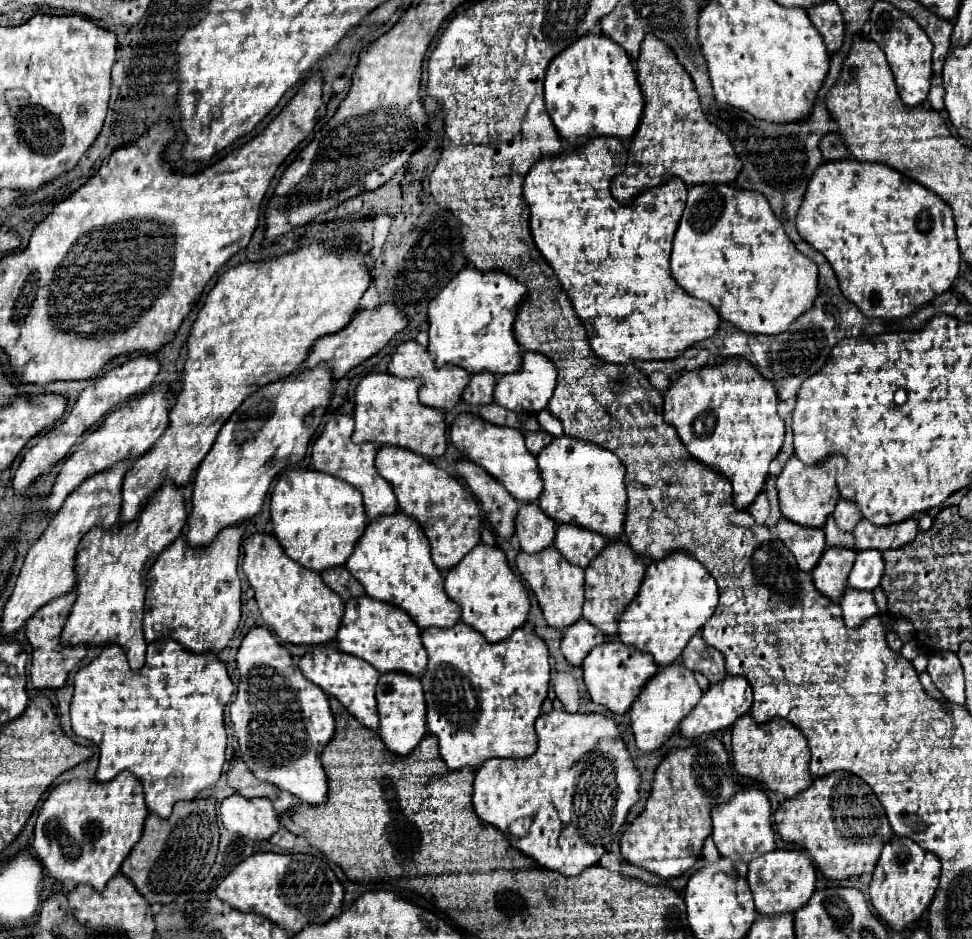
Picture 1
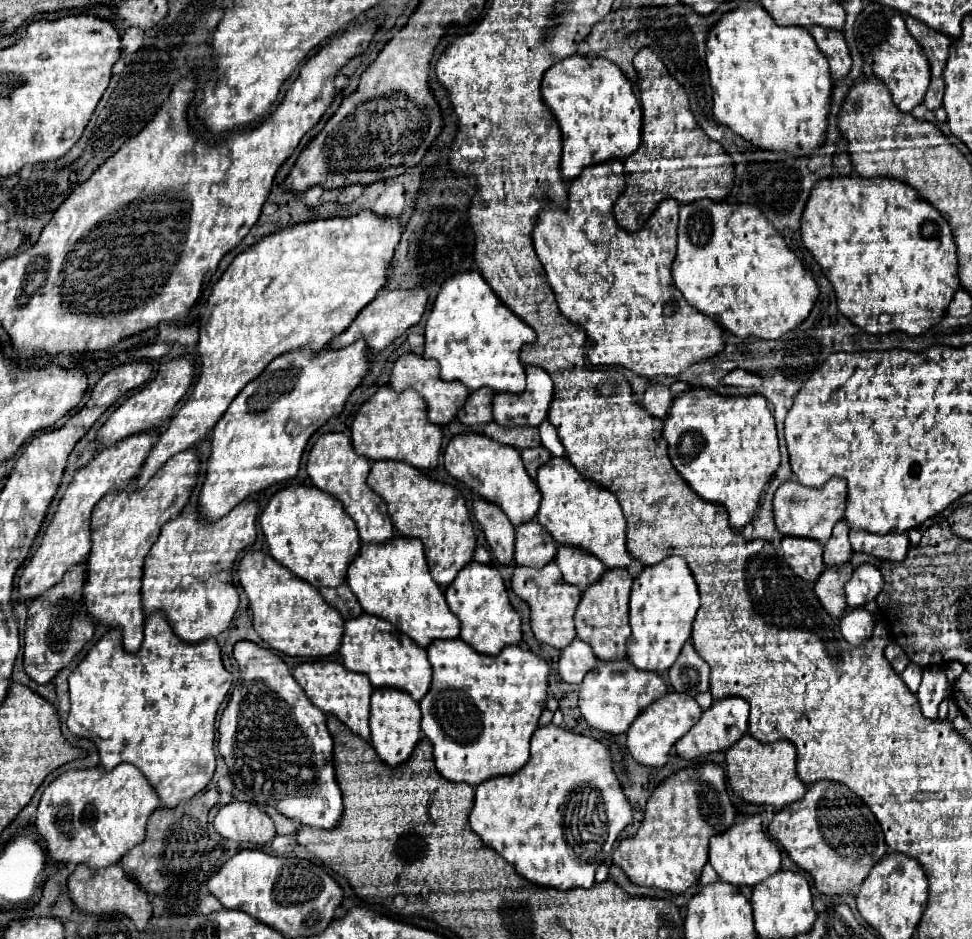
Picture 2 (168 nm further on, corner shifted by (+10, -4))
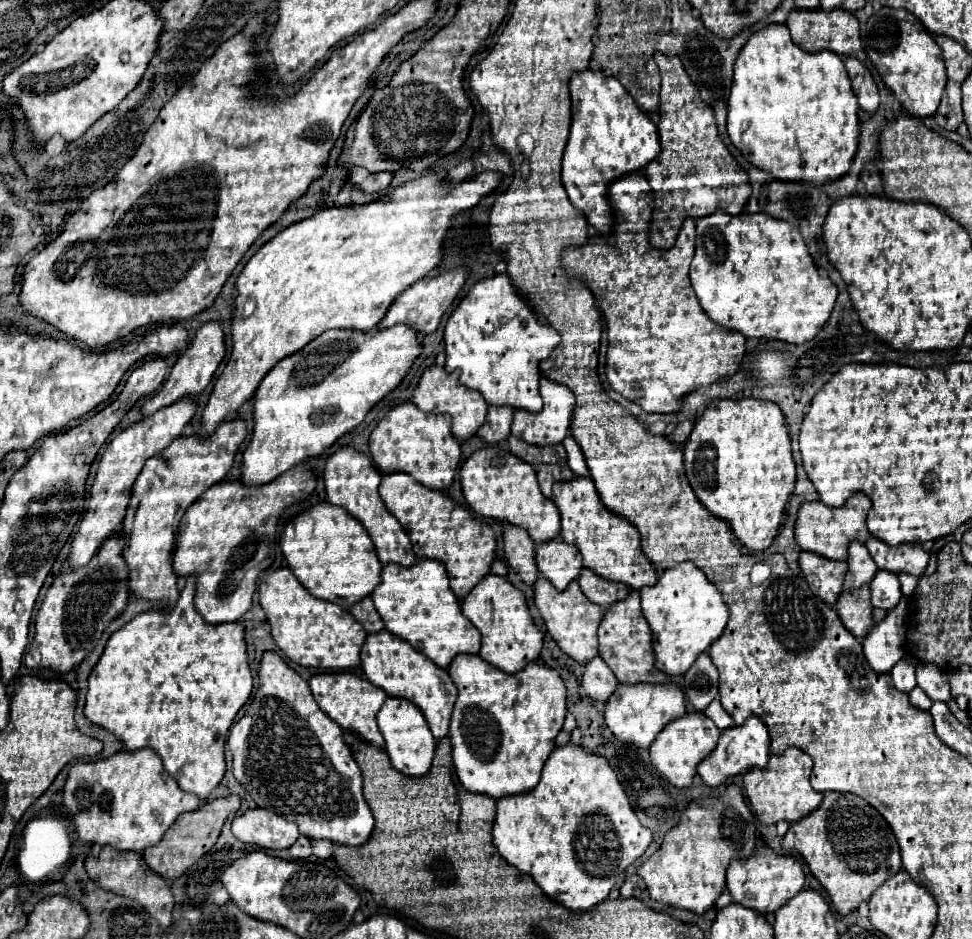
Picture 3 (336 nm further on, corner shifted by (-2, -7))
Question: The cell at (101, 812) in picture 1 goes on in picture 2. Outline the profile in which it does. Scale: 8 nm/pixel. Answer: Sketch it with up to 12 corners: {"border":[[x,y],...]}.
{"border":[[137,767],[67,771],[35,829],[55,861],[101,869],[161,801]]}

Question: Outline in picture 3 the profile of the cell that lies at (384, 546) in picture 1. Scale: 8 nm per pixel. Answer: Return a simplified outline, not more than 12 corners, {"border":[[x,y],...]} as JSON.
{"border":[[443,562],[385,564],[385,630],[437,666],[477,654]]}

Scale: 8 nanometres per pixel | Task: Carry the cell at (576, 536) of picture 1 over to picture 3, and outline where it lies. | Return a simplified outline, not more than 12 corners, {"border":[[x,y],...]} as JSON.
{"border":[[581,570],[579,586],[591,602],[607,608],[629,588]]}

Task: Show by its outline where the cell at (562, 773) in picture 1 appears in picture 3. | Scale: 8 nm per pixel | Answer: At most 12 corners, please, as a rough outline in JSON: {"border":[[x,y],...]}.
{"border":[[573,742],[497,800],[495,848],[591,910],[651,830],[609,762]]}

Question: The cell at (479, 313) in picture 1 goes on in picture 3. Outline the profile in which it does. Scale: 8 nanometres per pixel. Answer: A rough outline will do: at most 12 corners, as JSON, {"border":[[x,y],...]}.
{"border":[[505,274],[445,324],[445,370],[491,406],[541,410],[559,334]]}

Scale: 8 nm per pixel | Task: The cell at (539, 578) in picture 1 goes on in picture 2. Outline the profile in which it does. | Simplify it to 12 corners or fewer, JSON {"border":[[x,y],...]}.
{"border":[[555,563],[515,565],[513,593],[531,609],[539,641],[565,649],[577,637],[581,591]]}

